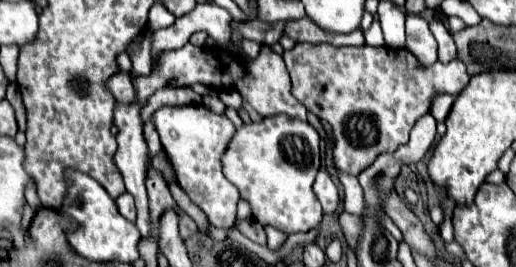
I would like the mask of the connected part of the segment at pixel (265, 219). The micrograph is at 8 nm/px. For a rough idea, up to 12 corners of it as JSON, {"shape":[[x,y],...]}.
{"shape":[[287,114],[245,124],[223,172],[285,234],[323,218],[321,136]]}

